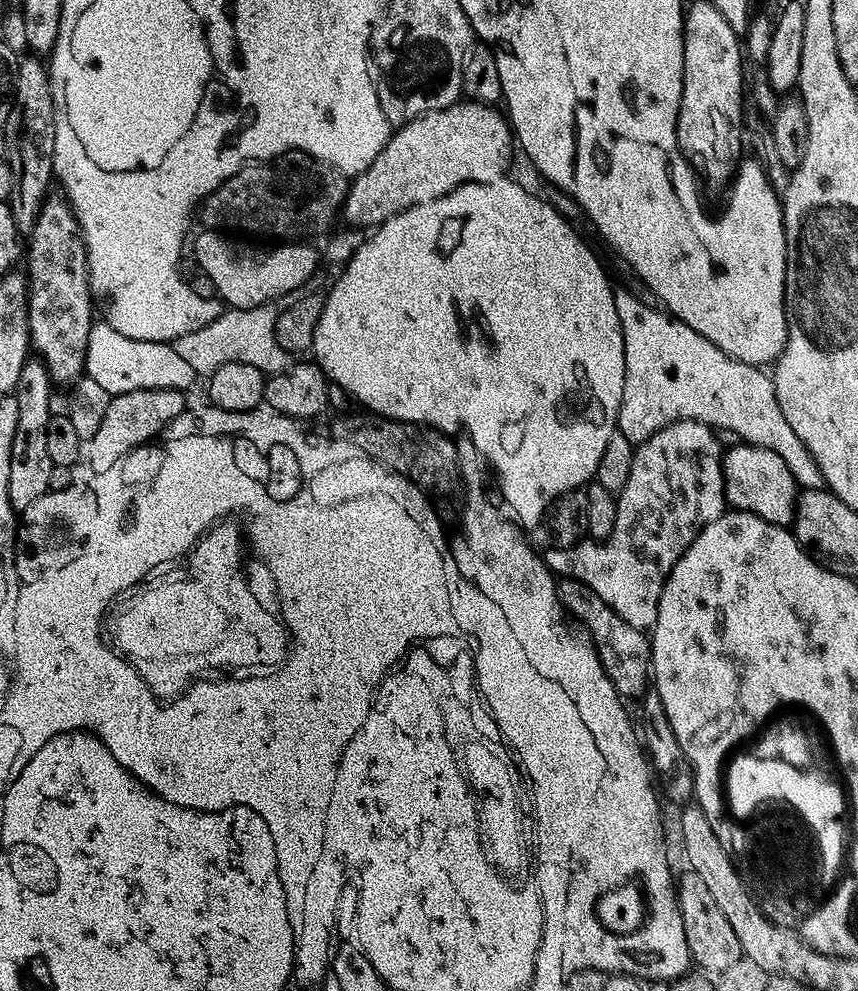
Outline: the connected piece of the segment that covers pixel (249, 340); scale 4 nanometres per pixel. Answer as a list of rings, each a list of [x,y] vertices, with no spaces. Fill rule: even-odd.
[[[304,285],[281,293],[279,299],[272,304],[261,303],[254,308],[227,309],[216,320],[175,339],[172,342],[173,348],[200,376],[212,375],[214,370],[218,370],[219,366],[224,366],[228,362],[245,362],[265,374],[284,372],[285,369],[292,367],[294,358],[277,341],[277,316],[282,310],[302,302],[303,298],[311,294],[311,289]]]

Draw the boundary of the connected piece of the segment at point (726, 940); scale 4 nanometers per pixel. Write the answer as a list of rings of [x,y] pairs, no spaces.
[[[685,870],[681,876],[679,873],[676,903],[680,906],[680,917],[684,922],[686,940],[692,951],[693,961],[701,969],[712,974],[723,974],[730,970],[730,966],[734,966],[734,962],[742,959],[738,934],[734,934],[734,926],[730,926],[726,914],[722,914],[722,909],[718,907],[714,893],[702,878],[702,874],[691,870]]]

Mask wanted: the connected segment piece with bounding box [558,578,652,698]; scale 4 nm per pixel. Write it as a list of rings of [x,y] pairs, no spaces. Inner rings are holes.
[[[564,578],[559,581],[560,599],[567,606],[573,617],[582,621],[591,632],[608,677],[614,682],[621,697],[643,697],[650,688],[652,671],[652,641],[641,629],[619,616],[611,605],[607,604],[594,592],[578,580]]]

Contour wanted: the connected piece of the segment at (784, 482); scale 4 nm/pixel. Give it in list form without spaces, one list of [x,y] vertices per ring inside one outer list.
[[[739,443],[729,447],[724,457],[724,499],[733,509],[749,512],[771,524],[791,525],[796,519],[796,502],[798,485],[794,474],[790,474],[790,466],[774,450],[763,448],[757,444]]]

